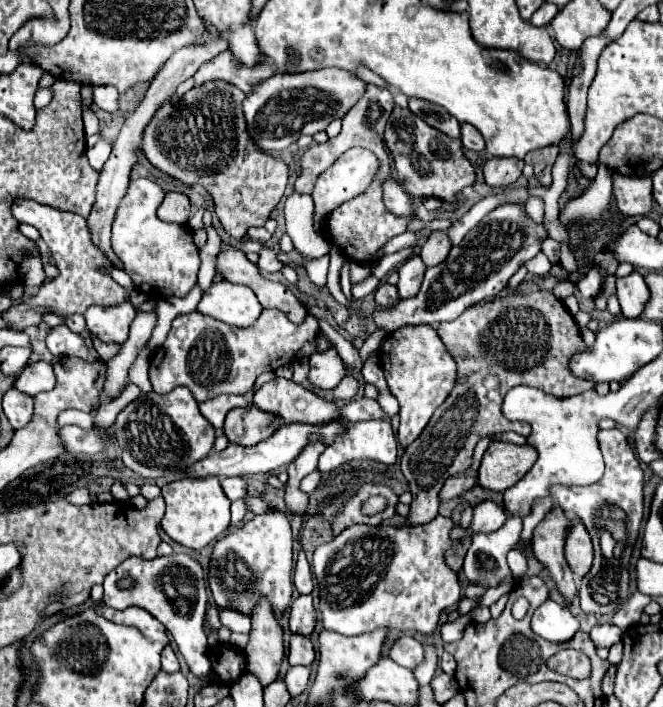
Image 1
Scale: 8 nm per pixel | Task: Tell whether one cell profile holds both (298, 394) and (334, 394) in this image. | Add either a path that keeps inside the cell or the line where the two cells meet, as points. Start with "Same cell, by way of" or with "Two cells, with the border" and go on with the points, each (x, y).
Two cells, with the border (306, 385), (308, 391), (314, 393), (315, 396), (323, 397), (328, 401), (333, 401), (337, 403)

